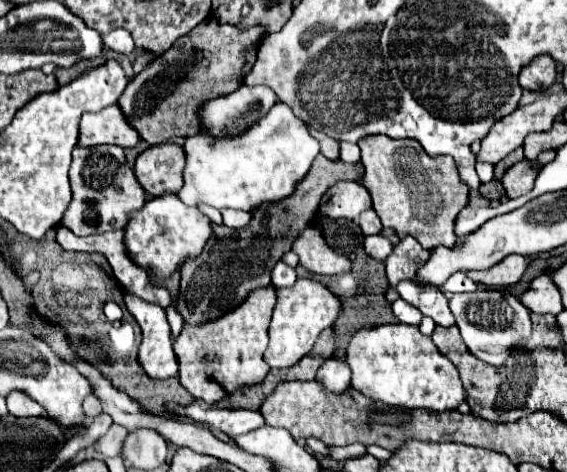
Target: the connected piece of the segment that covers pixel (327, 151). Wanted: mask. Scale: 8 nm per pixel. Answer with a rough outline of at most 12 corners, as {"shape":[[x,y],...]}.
{"shape":[[313,131],[327,159],[339,159],[339,143],[327,135]]}

